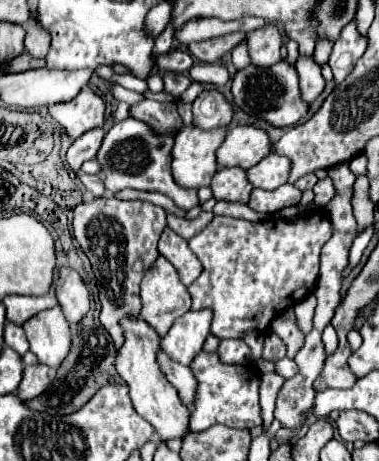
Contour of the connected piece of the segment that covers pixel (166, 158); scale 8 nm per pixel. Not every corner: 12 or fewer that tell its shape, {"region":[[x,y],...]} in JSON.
{"region":[[146,122],[114,124],[96,154],[106,194],[160,192],[198,206],[170,172],[174,136]]}

